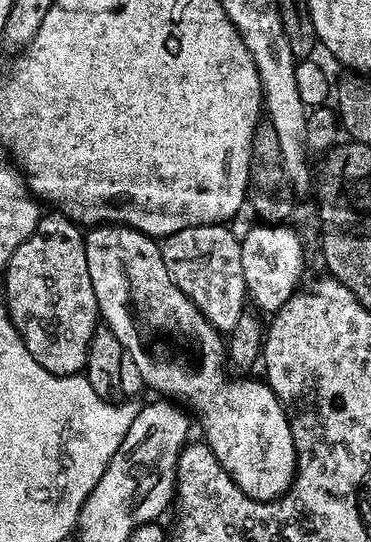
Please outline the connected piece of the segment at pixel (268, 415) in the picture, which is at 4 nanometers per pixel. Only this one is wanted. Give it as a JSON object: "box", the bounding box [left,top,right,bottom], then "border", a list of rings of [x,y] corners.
{"box":[84,225,298,503],"border":[[[94,225],[85,232],[86,244],[84,253],[88,257],[88,277],[92,277],[92,293],[96,293],[98,302],[98,313],[101,322],[110,328],[110,332],[120,341],[123,352],[132,361],[136,361],[136,369],[140,369],[140,377],[144,377],[146,387],[149,390],[159,391],[159,396],[165,397],[170,401],[180,401],[183,408],[189,409],[202,422],[204,442],[212,449],[216,461],[226,470],[227,476],[232,480],[235,488],[247,495],[250,499],[258,499],[263,503],[269,499],[281,499],[285,491],[290,490],[294,483],[294,473],[298,470],[298,454],[294,448],[294,438],[290,428],[290,418],[286,416],[286,410],[282,407],[282,402],[276,397],[276,393],[270,388],[269,383],[258,379],[246,379],[250,377],[234,377],[230,379],[231,372],[228,370],[228,347],[224,342],[223,336],[213,327],[208,320],[194,308],[194,302],[168,277],[168,269],[164,265],[161,246],[151,236],[140,233],[131,227],[119,227],[117,225]]]}

